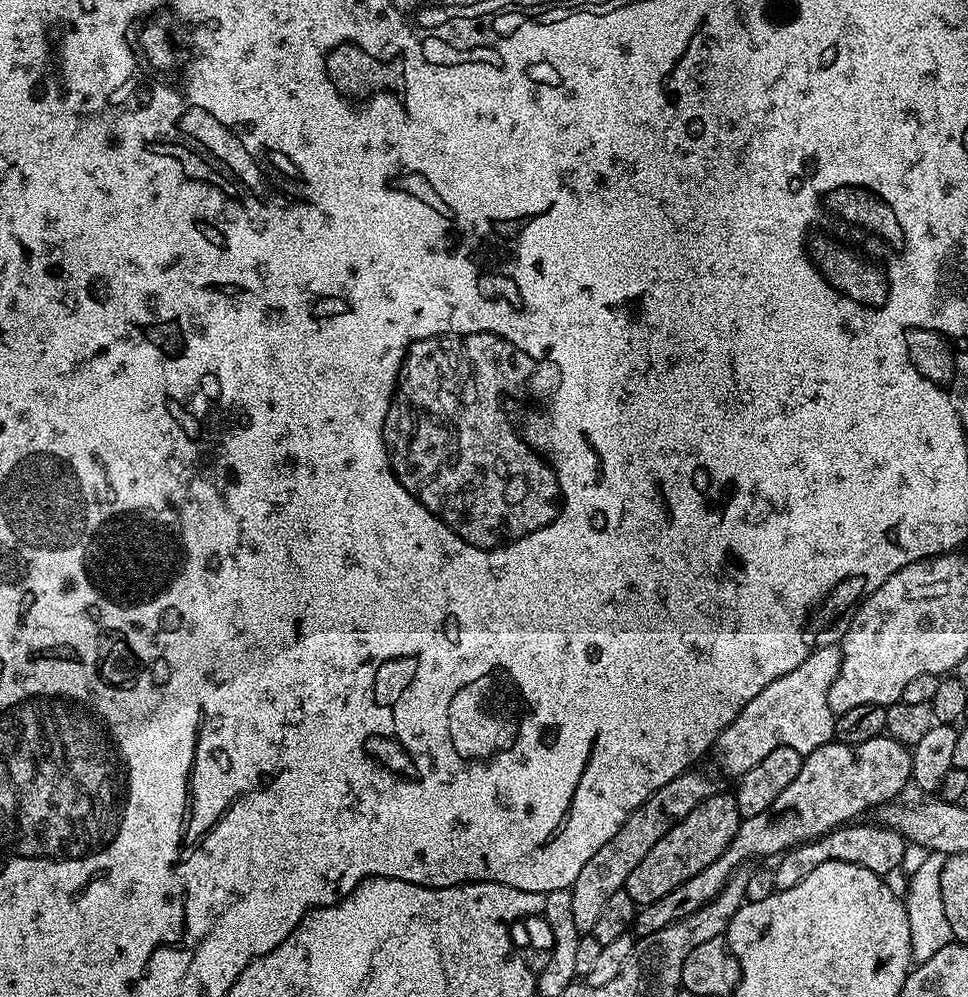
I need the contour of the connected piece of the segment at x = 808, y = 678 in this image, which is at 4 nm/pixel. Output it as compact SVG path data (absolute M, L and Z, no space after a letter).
M827 644L814 649L802 666L794 666L790 674L779 676L762 690L762 694L750 698L738 718L734 718L734 722L730 722L716 738L714 757L721 770L728 776L739 778L746 770L754 770L754 766L758 766L770 750L778 750L778 746L790 746L790 750L807 754L829 743L836 731L836 716L830 710L828 695L841 666L839 647Z

